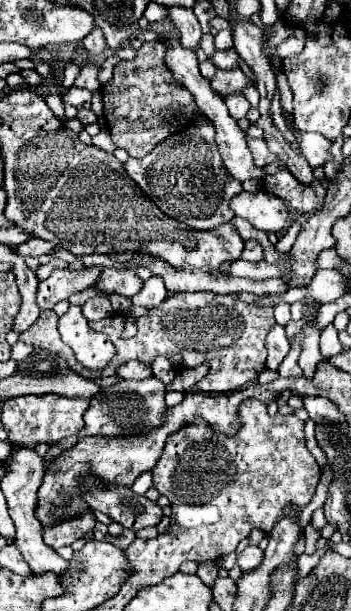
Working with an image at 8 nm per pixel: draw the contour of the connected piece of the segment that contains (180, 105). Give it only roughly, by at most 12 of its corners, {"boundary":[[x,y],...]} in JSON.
{"boundary":[[145,42],[101,90],[111,140],[143,158],[199,114]]}

